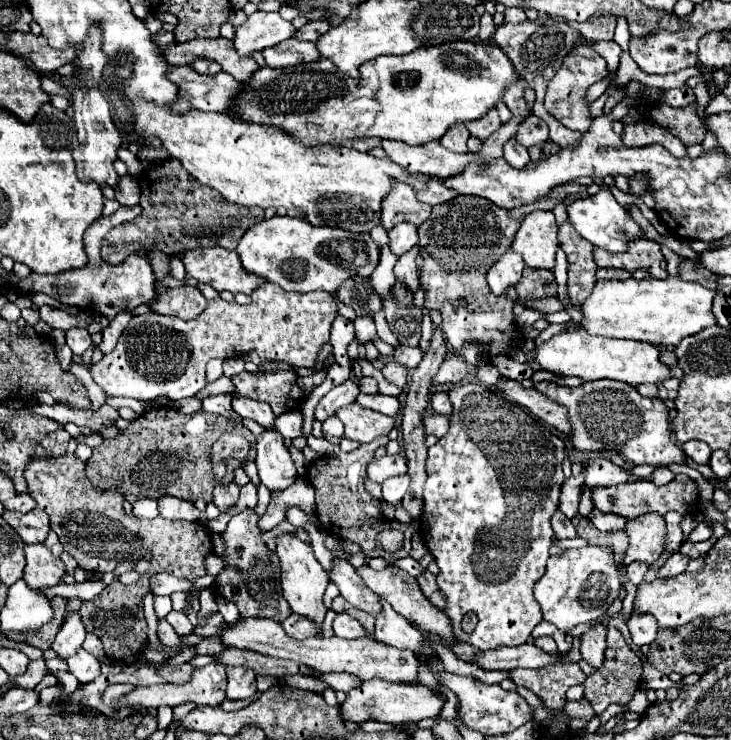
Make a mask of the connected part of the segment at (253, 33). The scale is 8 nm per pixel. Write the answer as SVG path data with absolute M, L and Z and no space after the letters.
M252 13L244 25L236 27L234 47L240 55L250 55L266 47L274 47L284 39L294 37L296 29L290 21L284 21L280 13Z

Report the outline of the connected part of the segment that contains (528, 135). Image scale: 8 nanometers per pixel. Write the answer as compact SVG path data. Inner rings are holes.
M534 113L518 127L516 133L516 141L522 143L524 147L532 147L532 145L544 145L548 141L548 125L544 119L536 117Z

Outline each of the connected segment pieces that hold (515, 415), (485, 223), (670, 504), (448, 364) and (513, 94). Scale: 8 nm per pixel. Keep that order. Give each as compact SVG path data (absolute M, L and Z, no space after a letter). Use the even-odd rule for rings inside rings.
M456 385L448 395L454 405L450 431L428 449L420 535L440 567L438 587L448 599L444 613L452 619L456 639L480 651L502 645L516 647L526 643L532 629L542 621L540 605L534 599L534 585L544 575L546 559L550 557L548 551L554 537L550 517L558 509L558 495L564 483L562 461L566 445L548 423L532 417L524 407L506 401L494 385ZM468 611L478 617L472 633L466 633L460 625Z
M460 195L448 203L434 207L430 219L420 225L420 255L424 259L420 281L426 291L424 307L442 311L444 323L441 328L450 347L460 349L466 343L480 345L488 357L510 357L512 353L522 349L524 335L516 329L512 313L514 301L508 301L506 295L496 297L494 293L490 293L486 273L490 271L494 261L510 249L512 237L516 235L516 229L520 229L520 221L524 217L538 209L554 209L556 203L560 203L560 197L546 195L524 207L500 209L488 199ZM446 269L458 275L446 275ZM460 299L464 299L466 305L460 305Z
M678 475L672 483L664 487L658 487L648 479L614 485L614 487L596 487L592 489L592 503L602 513L616 513L626 519L636 519L652 511L658 515L666 515L668 511L680 511L682 515L694 515L698 511L698 493L696 493L696 483L692 479L688 479L686 475Z
M450 355L436 373L434 383L460 383L466 379L466 375L468 375L466 361L458 355Z
M516 81L516 85L510 85L508 91L504 91L502 101L512 111L512 115L528 115L528 107L524 101L524 83Z

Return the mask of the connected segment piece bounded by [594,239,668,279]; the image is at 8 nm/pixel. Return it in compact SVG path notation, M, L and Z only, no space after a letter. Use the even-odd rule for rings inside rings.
M640 239L630 245L626 253L608 253L600 247L594 249L594 261L598 267L610 267L610 269L626 269L626 271L636 271L636 269L650 269L652 277L668 277L666 269L660 267L660 261L664 259L660 251L660 243L650 241L650 239Z

